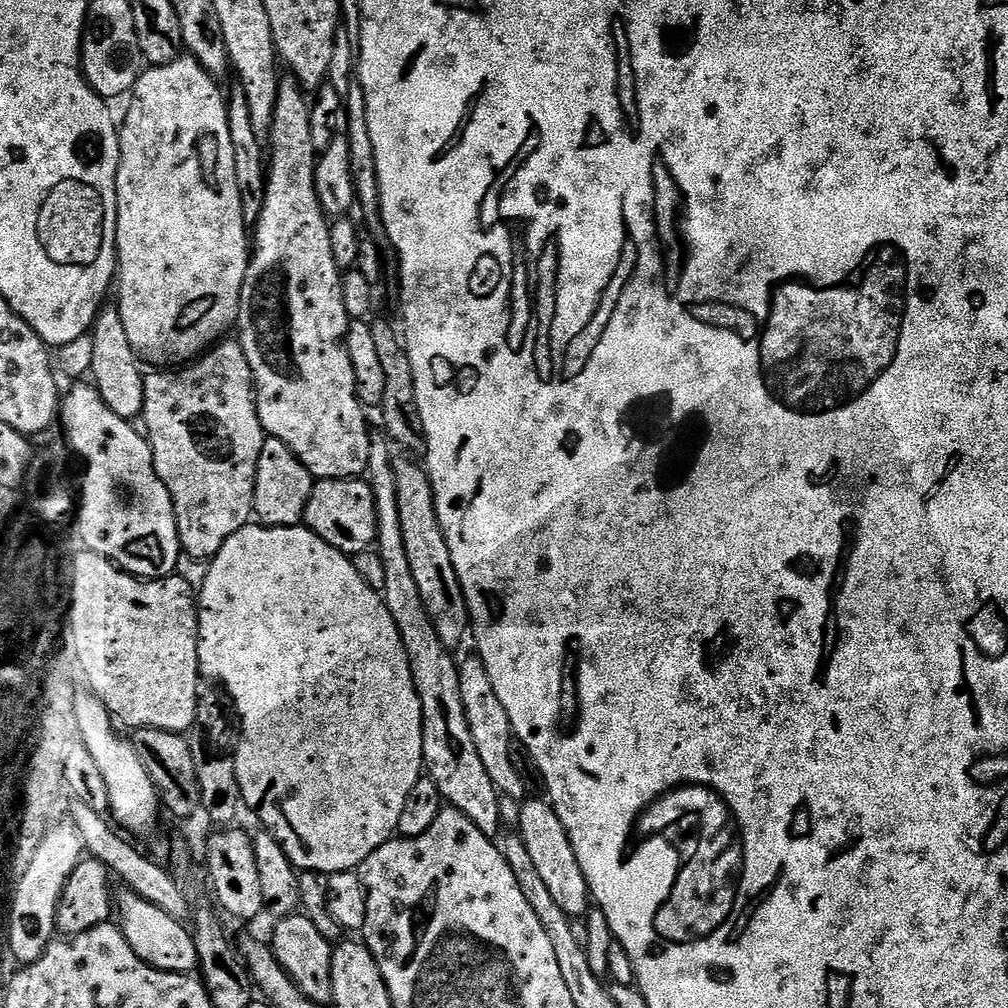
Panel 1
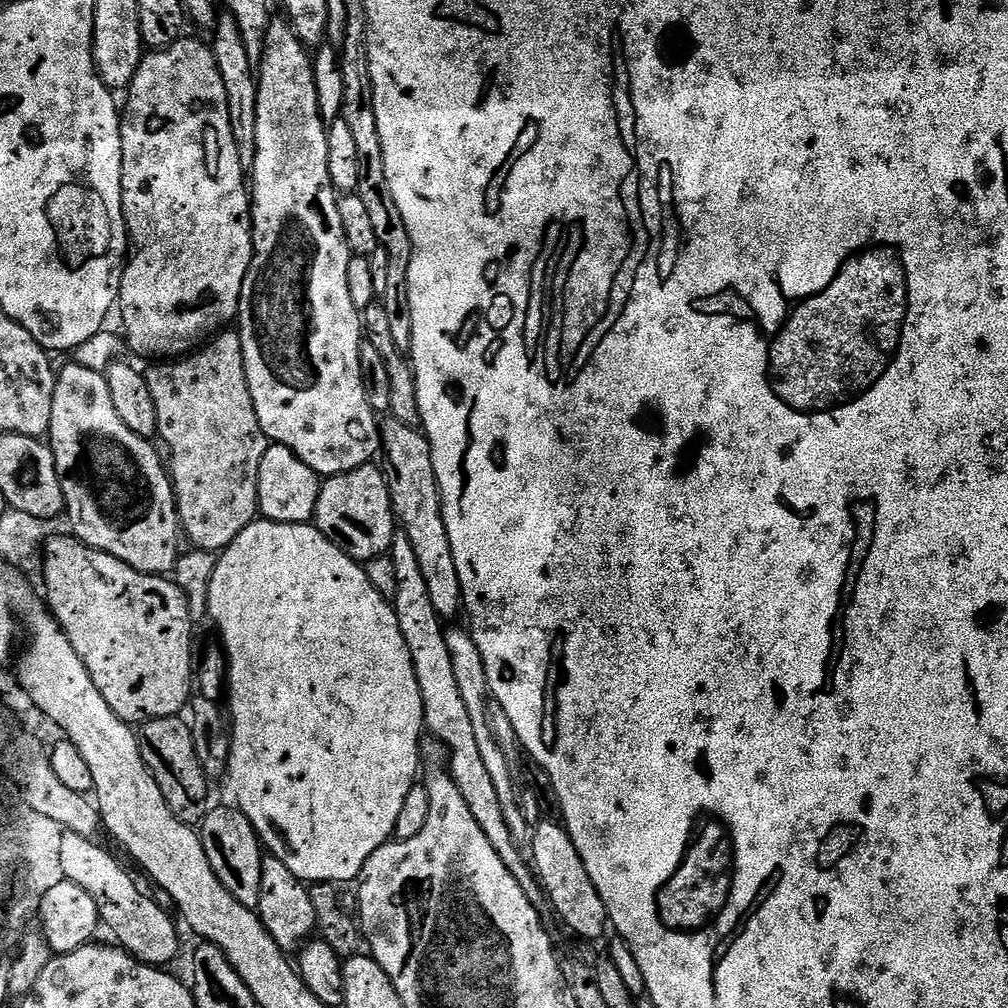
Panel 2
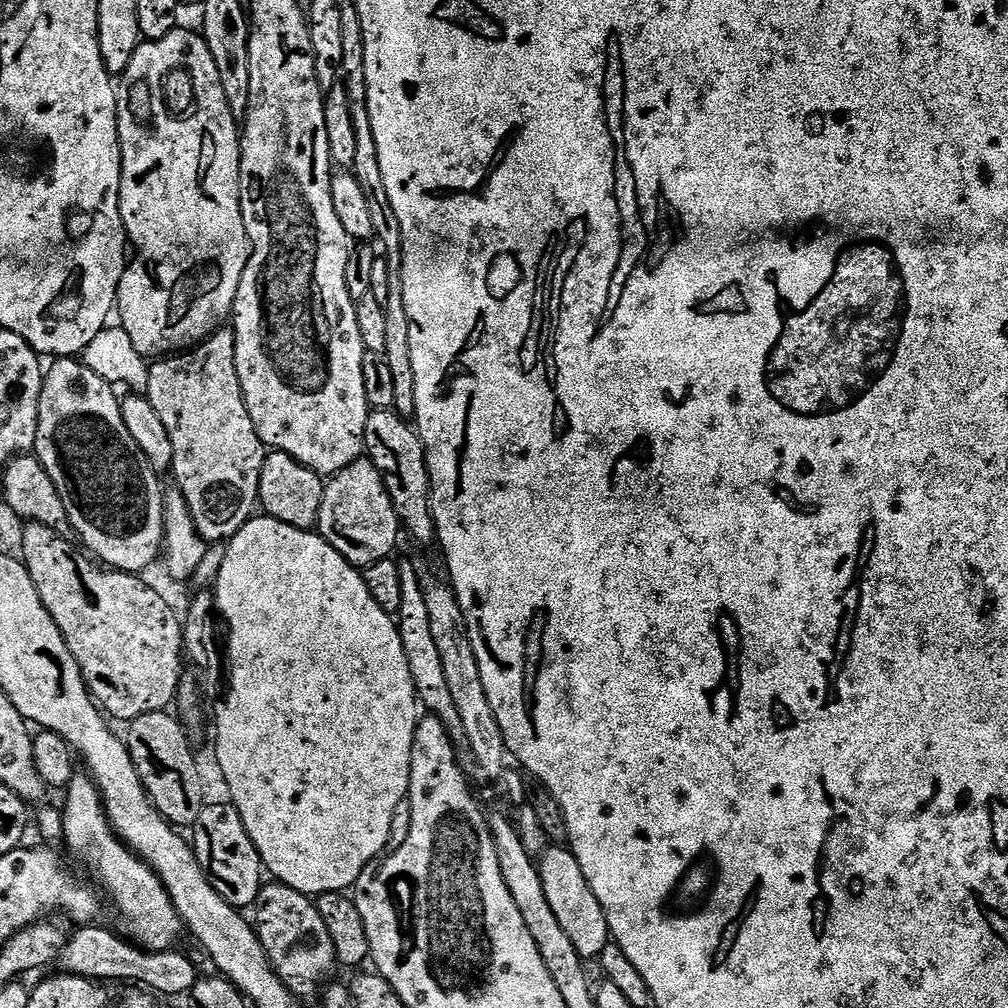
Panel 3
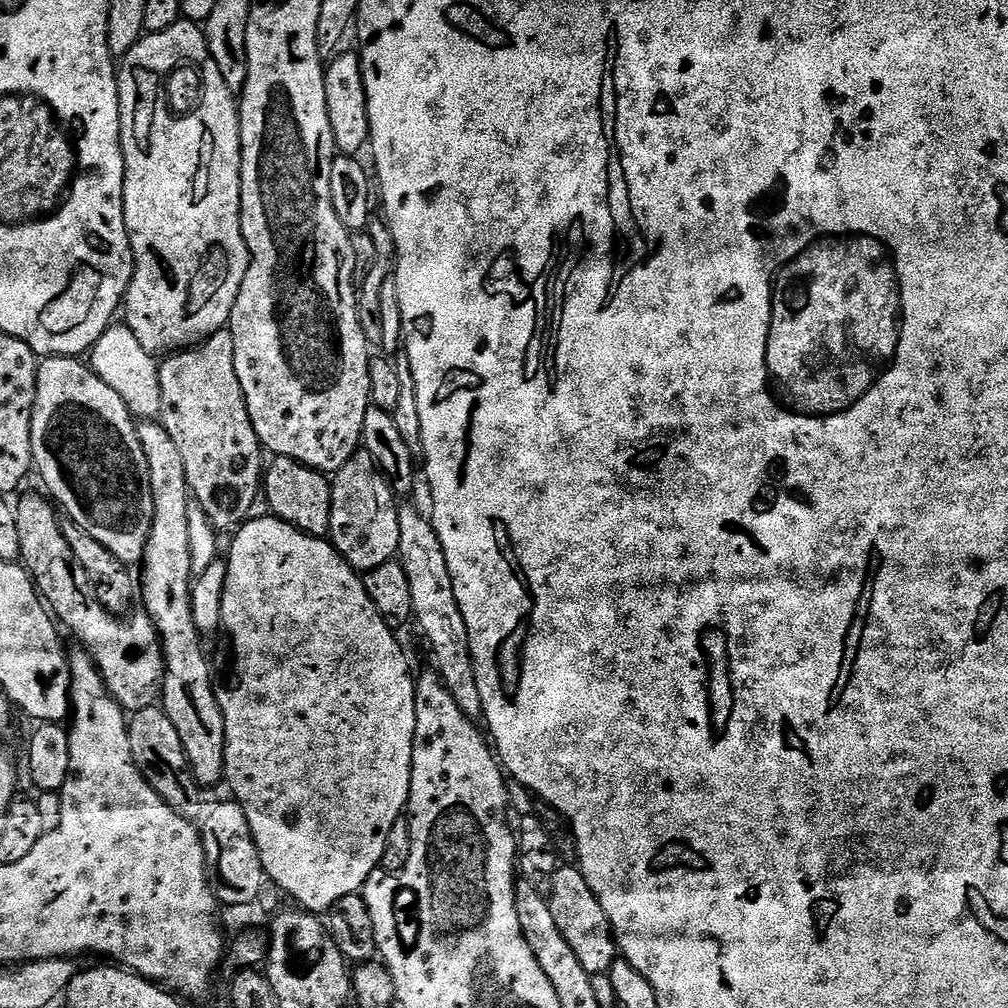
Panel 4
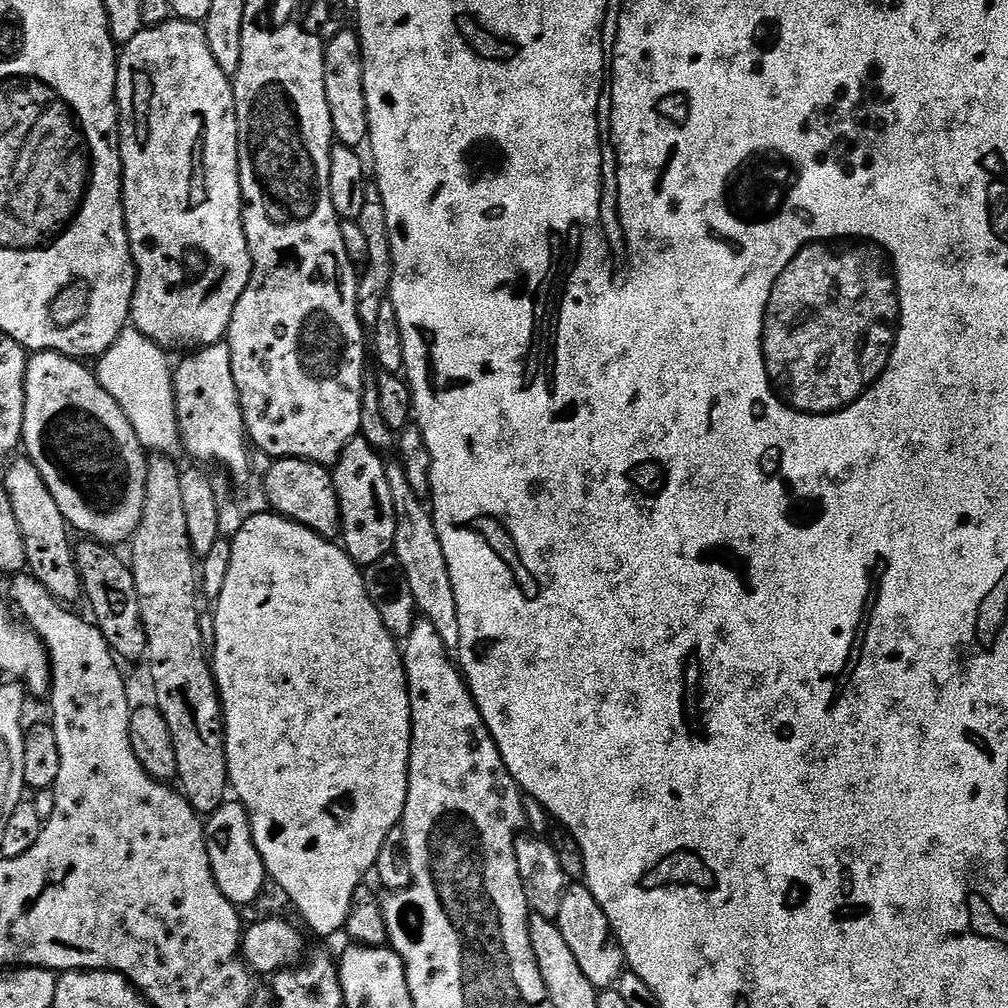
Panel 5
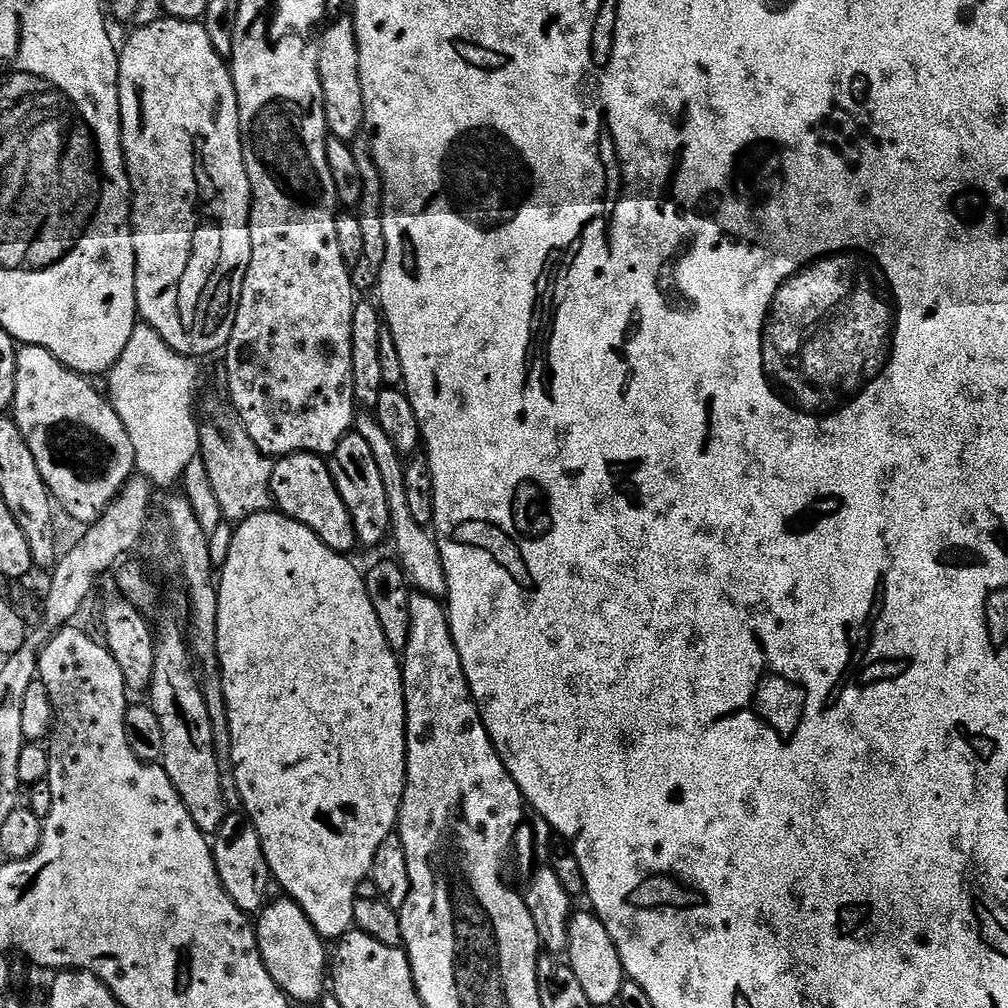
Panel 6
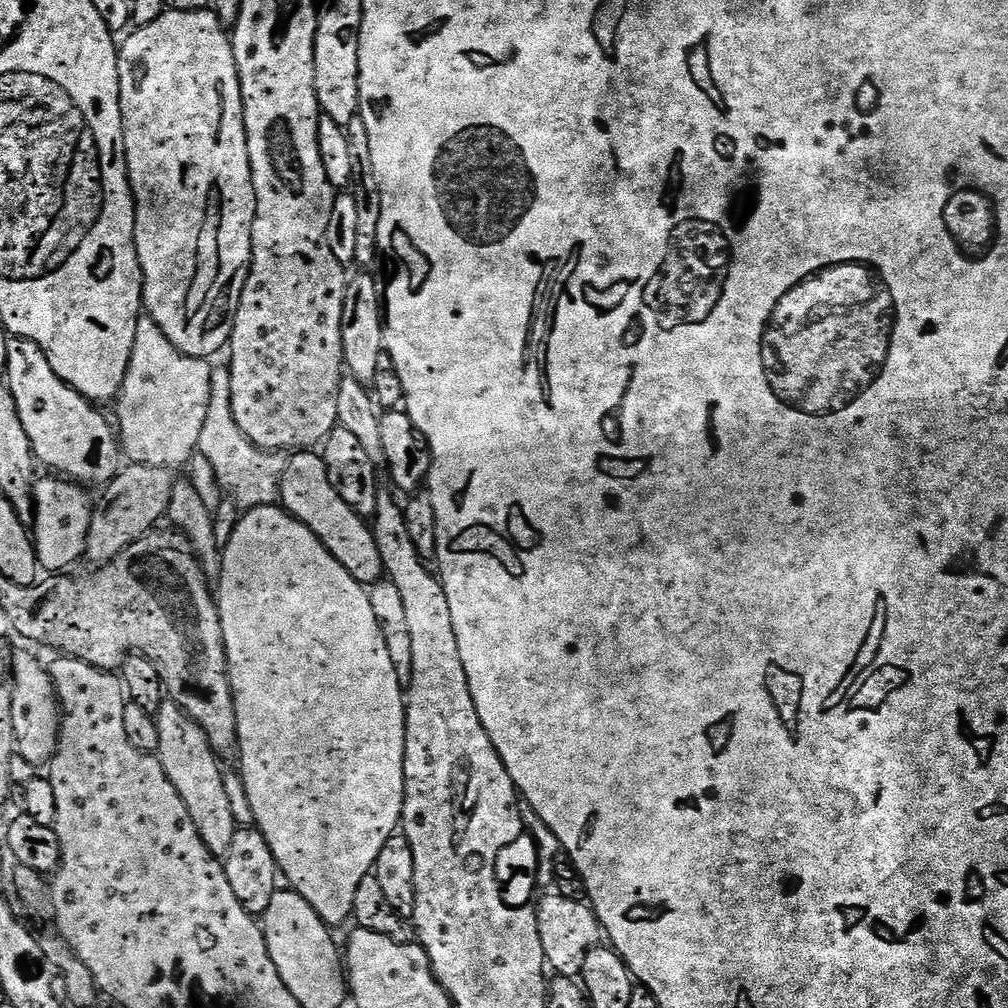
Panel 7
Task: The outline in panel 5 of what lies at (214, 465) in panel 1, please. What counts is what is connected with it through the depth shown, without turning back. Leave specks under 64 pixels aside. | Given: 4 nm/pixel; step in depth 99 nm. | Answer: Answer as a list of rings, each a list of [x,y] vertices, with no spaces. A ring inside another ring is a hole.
[[[227,343],[210,344],[195,349],[193,356],[188,356],[174,368],[172,385],[176,395],[176,417],[180,419],[180,443],[183,451],[193,456],[193,461],[201,465],[221,464],[223,471],[233,481],[244,480],[248,476],[248,467],[252,460],[248,457],[250,441],[248,439],[248,428],[244,424],[244,415],[240,405],[238,386],[234,386],[234,366],[230,362],[230,350]]]

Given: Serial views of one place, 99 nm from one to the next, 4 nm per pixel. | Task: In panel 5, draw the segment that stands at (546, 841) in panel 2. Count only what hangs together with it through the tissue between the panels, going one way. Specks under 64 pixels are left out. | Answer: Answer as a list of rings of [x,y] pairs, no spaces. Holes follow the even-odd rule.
[[[569,883],[565,887],[555,921],[558,930],[562,930],[562,938],[566,938],[566,943],[570,945],[578,966],[582,966],[582,974],[590,978],[593,986],[597,990],[608,990],[615,986],[626,971],[624,952],[620,949],[615,934],[612,933],[606,914],[602,914],[602,906],[598,906],[587,883]]]

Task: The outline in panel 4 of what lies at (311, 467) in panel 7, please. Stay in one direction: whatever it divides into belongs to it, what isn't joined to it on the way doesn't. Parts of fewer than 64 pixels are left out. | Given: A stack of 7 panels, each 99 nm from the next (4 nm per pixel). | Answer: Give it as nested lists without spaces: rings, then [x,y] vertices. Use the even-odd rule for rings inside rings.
[[[285,456],[275,457],[267,465],[262,476],[262,496],[268,499],[271,515],[285,520],[308,536],[321,538],[328,536],[330,530],[330,510],[332,509],[332,486],[325,473],[317,472]]]

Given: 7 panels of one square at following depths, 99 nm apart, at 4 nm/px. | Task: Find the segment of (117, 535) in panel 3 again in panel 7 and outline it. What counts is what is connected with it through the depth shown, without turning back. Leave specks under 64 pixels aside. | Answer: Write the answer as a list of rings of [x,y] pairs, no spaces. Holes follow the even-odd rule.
[[[9,339],[6,375],[10,394],[14,394],[14,406],[18,406],[18,418],[22,418],[26,438],[30,438],[37,461],[81,486],[108,485],[122,467],[122,449],[117,429],[110,420],[108,425],[107,418],[96,409],[99,407],[62,382],[62,378],[54,374],[46,354],[29,340]],[[99,448],[100,460],[92,460]]]

